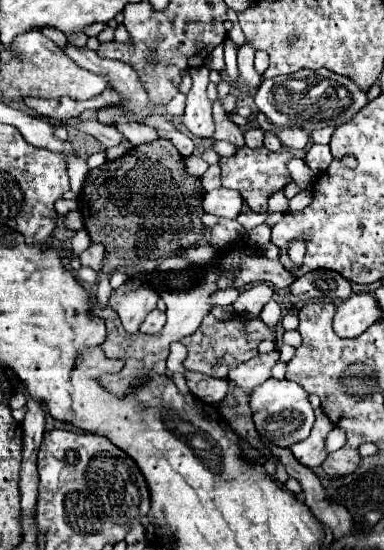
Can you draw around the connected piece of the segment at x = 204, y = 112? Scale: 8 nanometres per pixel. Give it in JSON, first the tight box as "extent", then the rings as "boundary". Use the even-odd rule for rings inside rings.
{"extent":[184,66,215,137],"boundary":[[[205,66],[190,68],[188,74],[192,79],[192,89],[186,97],[186,113],[184,113],[184,127],[194,137],[212,137],[215,123],[212,115],[212,105],[206,97],[207,68]]]}

